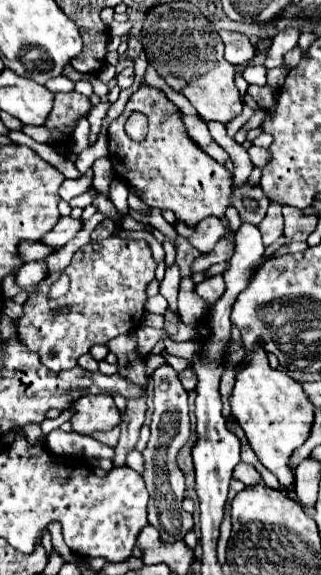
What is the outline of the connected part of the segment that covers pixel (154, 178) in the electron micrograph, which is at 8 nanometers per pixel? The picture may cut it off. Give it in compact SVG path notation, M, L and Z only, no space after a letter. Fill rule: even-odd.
M141 85L131 99L127 101L121 117L111 121L109 125L109 157L113 161L113 173L127 181L127 185L141 197L143 203L157 209L171 209L179 221L185 221L187 225L197 225L205 217L223 217L225 207L229 203L235 203L239 209L239 215L243 221L249 221L253 225L261 223L265 217L269 199L263 195L261 187L249 187L247 183L239 189L231 189L233 175L219 165L215 159L211 159L185 131L185 123L181 119L181 111L175 103L167 99L167 95L151 85ZM133 111L141 111L149 119L149 133L143 143L131 141L123 125L127 117ZM251 195L257 201L257 211L249 211L245 205L241 205L241 197Z

